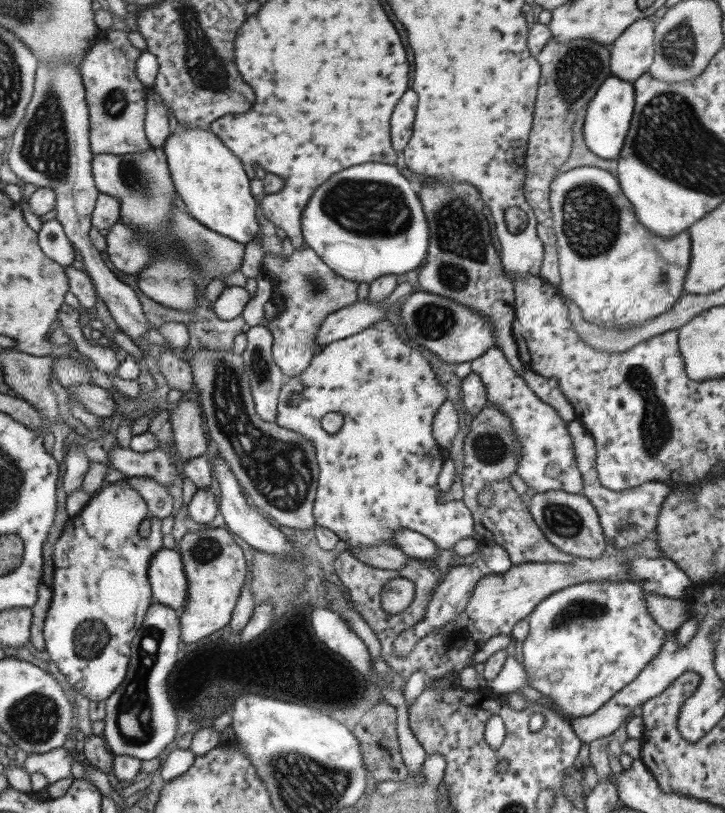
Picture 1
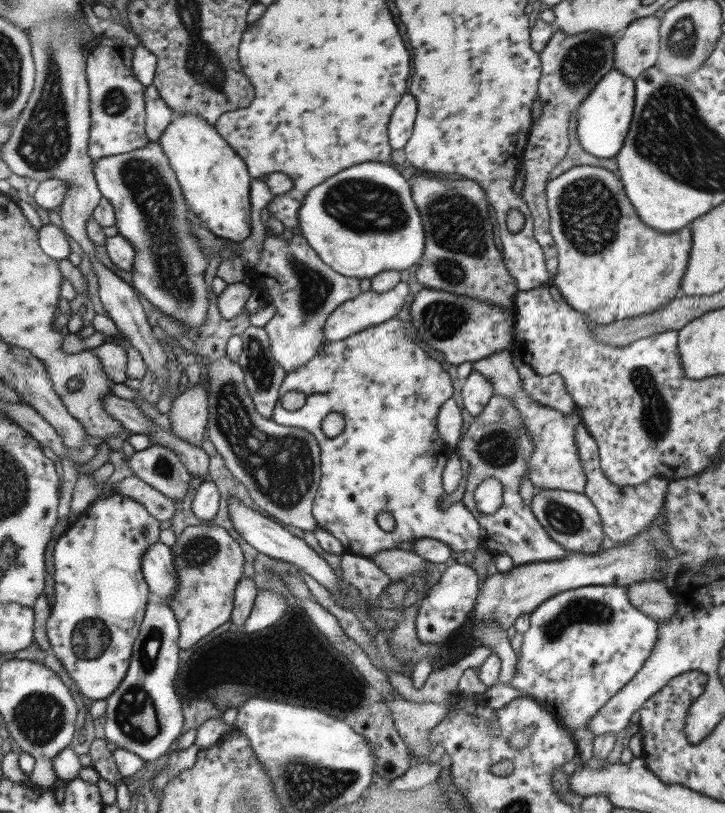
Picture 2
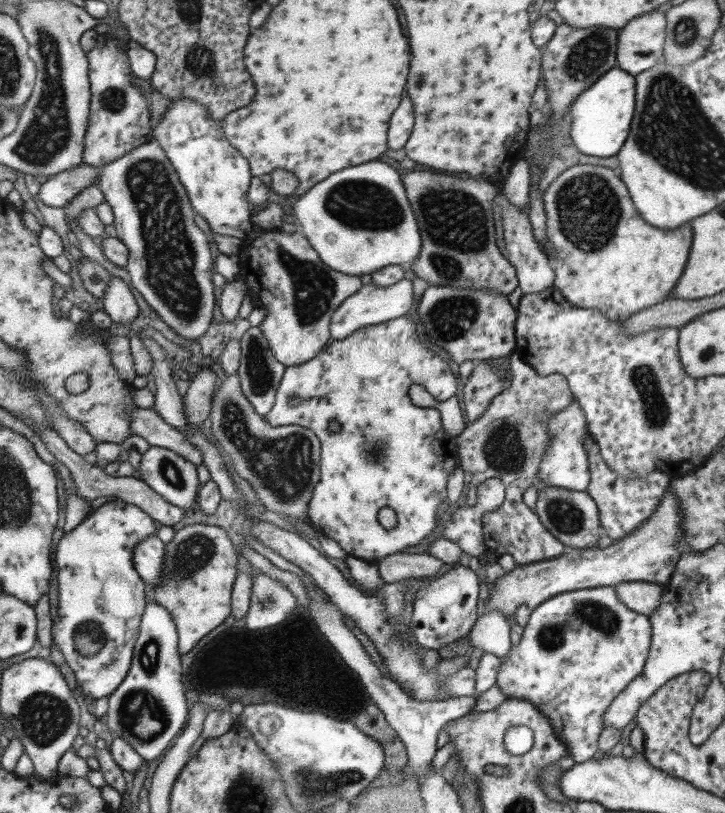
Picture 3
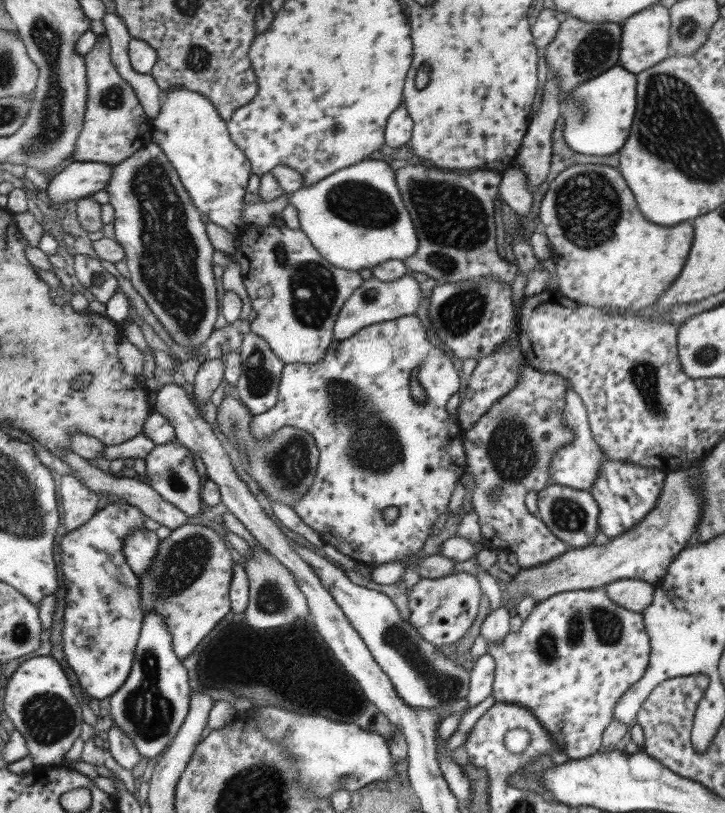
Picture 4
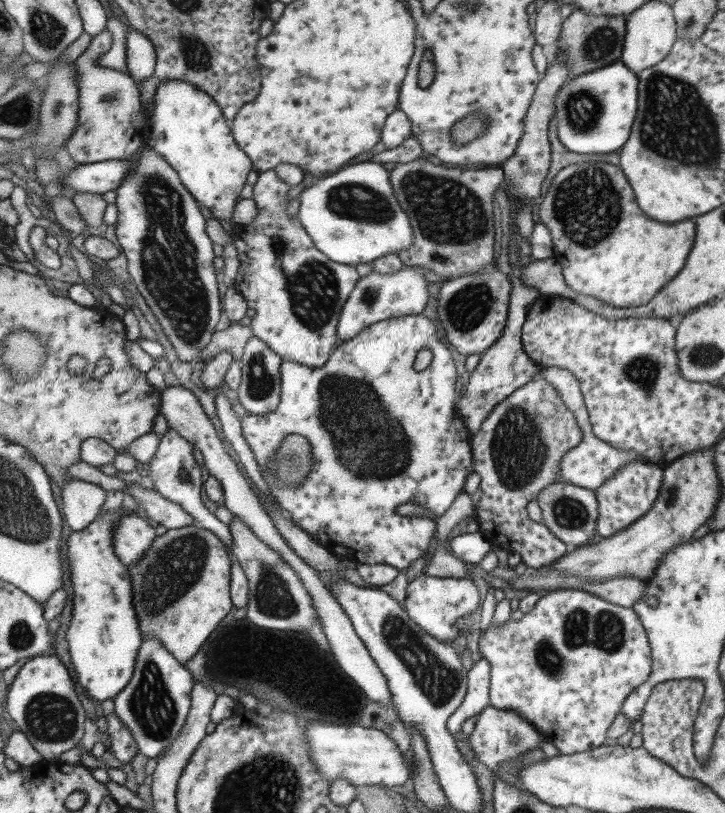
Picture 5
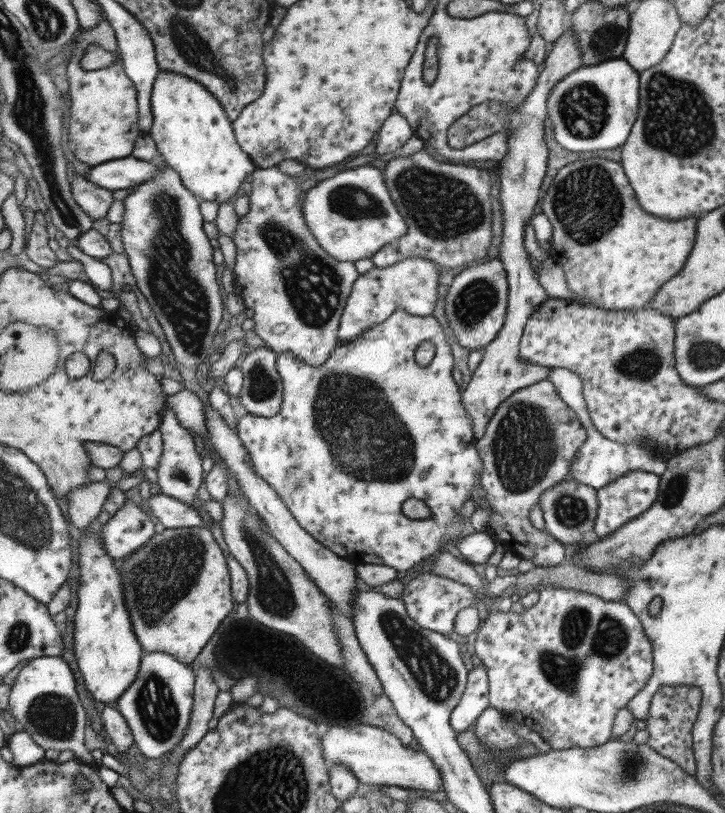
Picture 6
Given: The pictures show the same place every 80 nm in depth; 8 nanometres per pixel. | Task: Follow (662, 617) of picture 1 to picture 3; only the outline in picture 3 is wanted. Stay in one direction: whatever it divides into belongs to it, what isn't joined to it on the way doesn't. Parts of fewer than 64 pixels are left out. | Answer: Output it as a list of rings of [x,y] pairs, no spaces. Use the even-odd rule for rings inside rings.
[[[629,581],[613,586],[619,600],[629,610],[646,617],[656,611],[662,597],[662,584],[645,581]]]

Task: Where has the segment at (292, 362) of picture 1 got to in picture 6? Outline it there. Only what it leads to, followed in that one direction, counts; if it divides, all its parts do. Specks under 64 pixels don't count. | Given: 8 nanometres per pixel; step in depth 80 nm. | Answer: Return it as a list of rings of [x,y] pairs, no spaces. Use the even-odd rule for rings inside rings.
[[[270,166],[269,168],[256,168],[252,173],[252,182],[250,183],[251,190],[249,196],[249,208],[247,214],[242,218],[239,218],[237,222],[237,227],[235,228],[235,233],[233,233],[233,240],[235,245],[235,260],[233,266],[233,290],[232,292],[239,295],[244,302],[244,308],[249,308],[253,311],[251,314],[251,321],[253,321],[252,332],[265,344],[269,350],[272,350],[276,354],[281,354],[282,352],[290,352],[292,356],[300,358],[303,362],[311,366],[319,366],[326,361],[326,358],[331,354],[331,351],[338,345],[337,330],[338,323],[340,320],[340,314],[342,313],[342,308],[346,303],[346,297],[350,293],[353,281],[359,276],[357,274],[354,264],[351,262],[339,262],[335,259],[331,259],[329,254],[325,253],[321,246],[315,241],[315,237],[311,235],[309,229],[303,221],[303,215],[301,215],[301,206],[299,204],[299,194],[303,196],[304,192],[299,191],[299,185],[305,176],[309,176],[309,172],[302,176],[289,176],[284,172],[278,170],[276,166]]]

